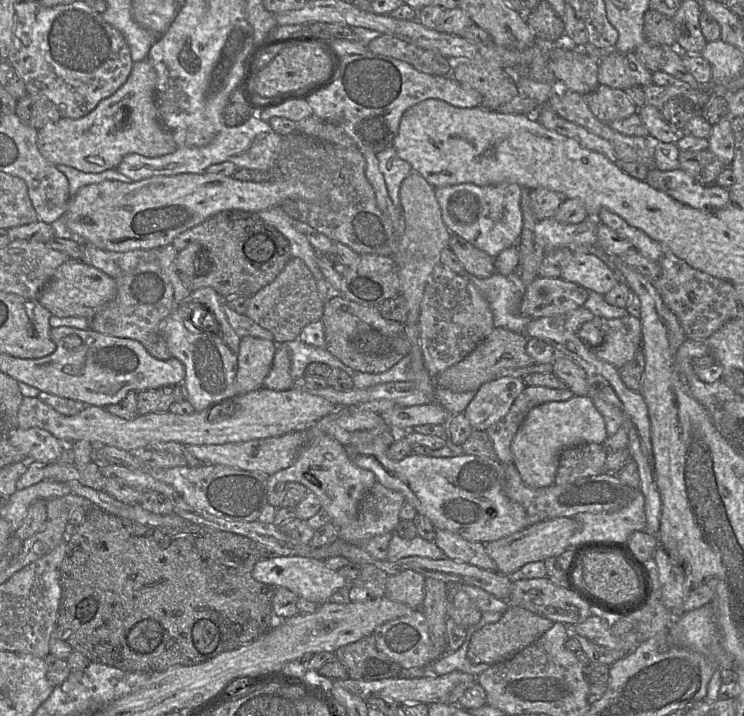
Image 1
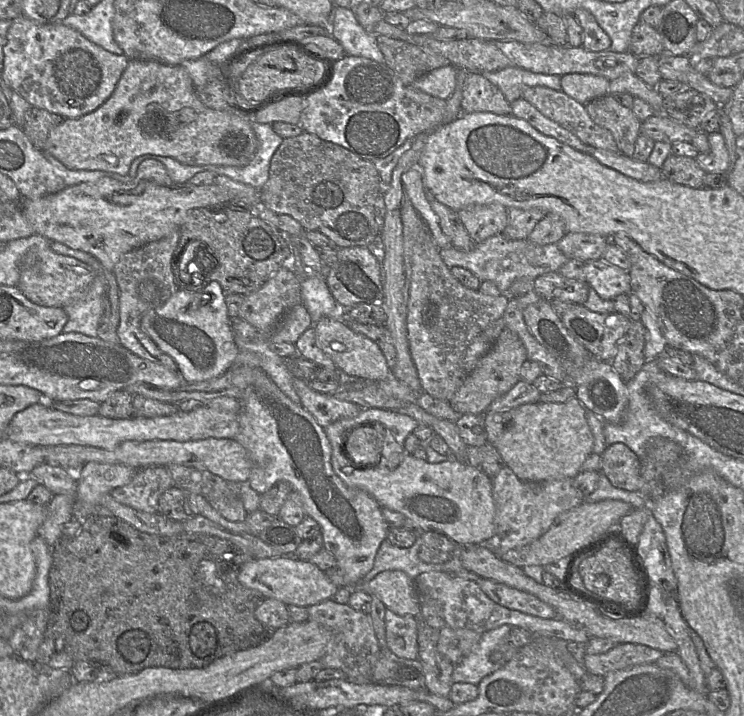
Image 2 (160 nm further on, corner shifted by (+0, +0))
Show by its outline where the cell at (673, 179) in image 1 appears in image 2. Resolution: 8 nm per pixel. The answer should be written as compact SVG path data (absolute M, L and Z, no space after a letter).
M587 146L587 154L601 164L641 182L653 182L663 178L661 169L646 162L639 162L620 152L612 152Z

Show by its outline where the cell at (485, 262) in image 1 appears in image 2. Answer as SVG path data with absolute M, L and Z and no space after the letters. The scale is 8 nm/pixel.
M427 191L427 198L439 218L442 231L450 239L451 246L461 251L471 251L476 244L469 236L458 213L436 200L429 191Z

